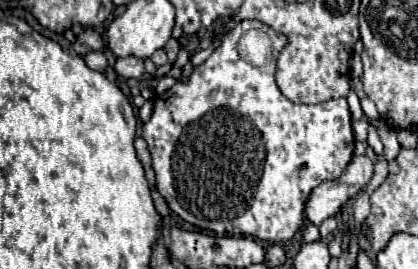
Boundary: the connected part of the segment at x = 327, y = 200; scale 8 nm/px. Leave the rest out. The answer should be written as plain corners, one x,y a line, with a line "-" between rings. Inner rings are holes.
366,155
352,157
350,165
338,179
324,181
312,191
306,203
308,221
320,225
324,219
336,217
342,205
346,205
348,199
358,195
368,185
372,173
374,173
374,163
370,157

